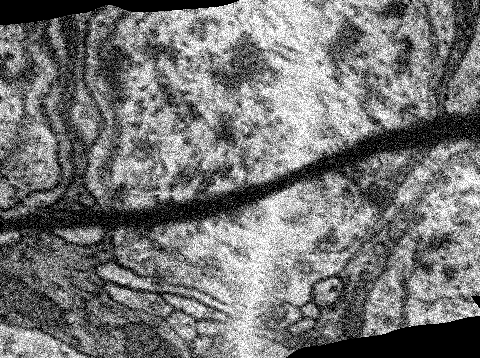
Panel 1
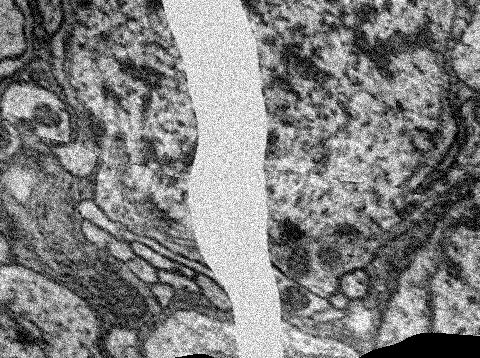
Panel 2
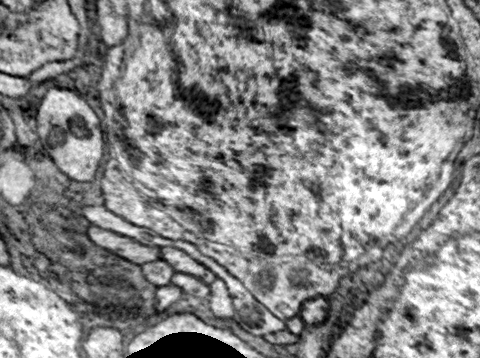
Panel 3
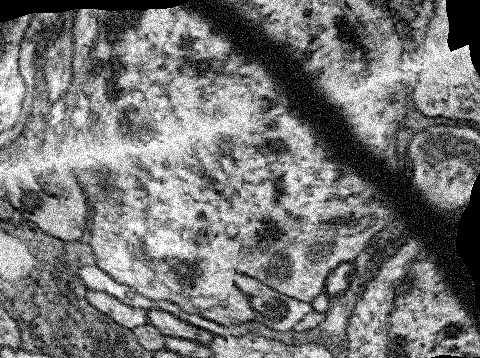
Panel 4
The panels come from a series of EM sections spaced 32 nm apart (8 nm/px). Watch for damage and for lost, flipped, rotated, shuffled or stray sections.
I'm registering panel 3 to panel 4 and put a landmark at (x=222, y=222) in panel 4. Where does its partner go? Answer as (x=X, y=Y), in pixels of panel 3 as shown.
(x=227, y=187)

